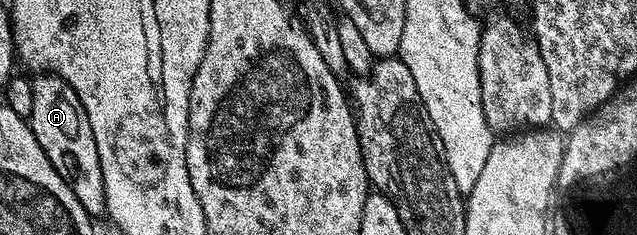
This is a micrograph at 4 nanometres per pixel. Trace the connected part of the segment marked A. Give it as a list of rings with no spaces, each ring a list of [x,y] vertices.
[[[40,73],[32,79],[34,109],[30,126],[42,153],[50,157],[50,165],[58,169],[62,181],[70,185],[78,205],[93,217],[103,216],[106,211],[106,185],[102,181],[102,161],[98,161],[98,145],[94,145],[94,129],[90,129],[90,117],[78,101],[78,93],[70,89],[62,77],[51,73]]]

